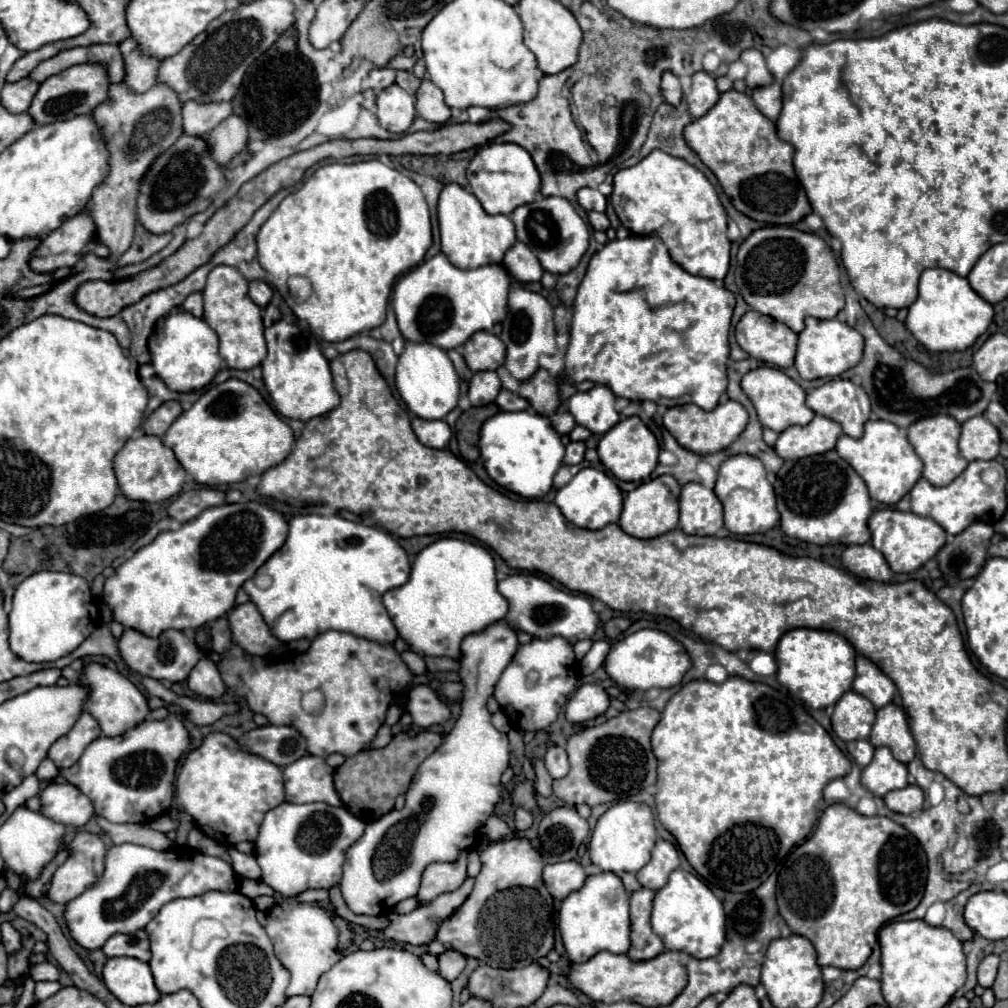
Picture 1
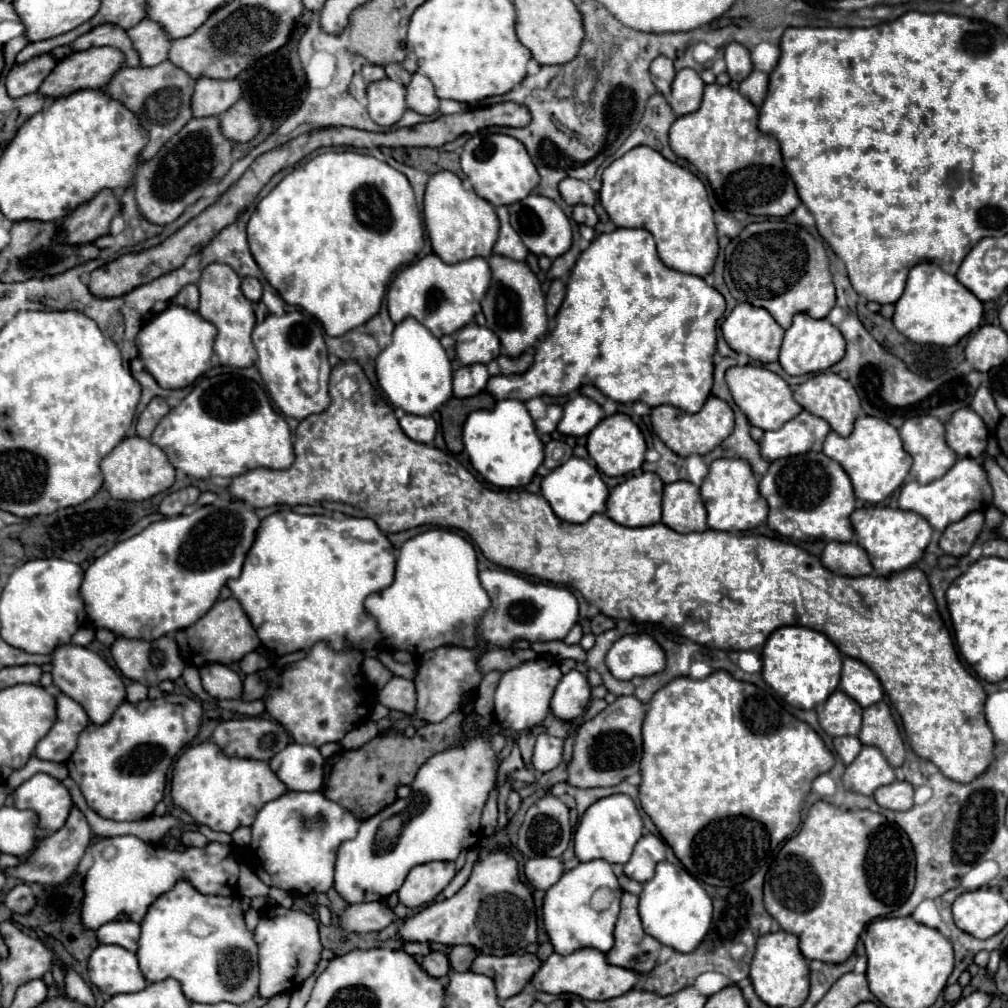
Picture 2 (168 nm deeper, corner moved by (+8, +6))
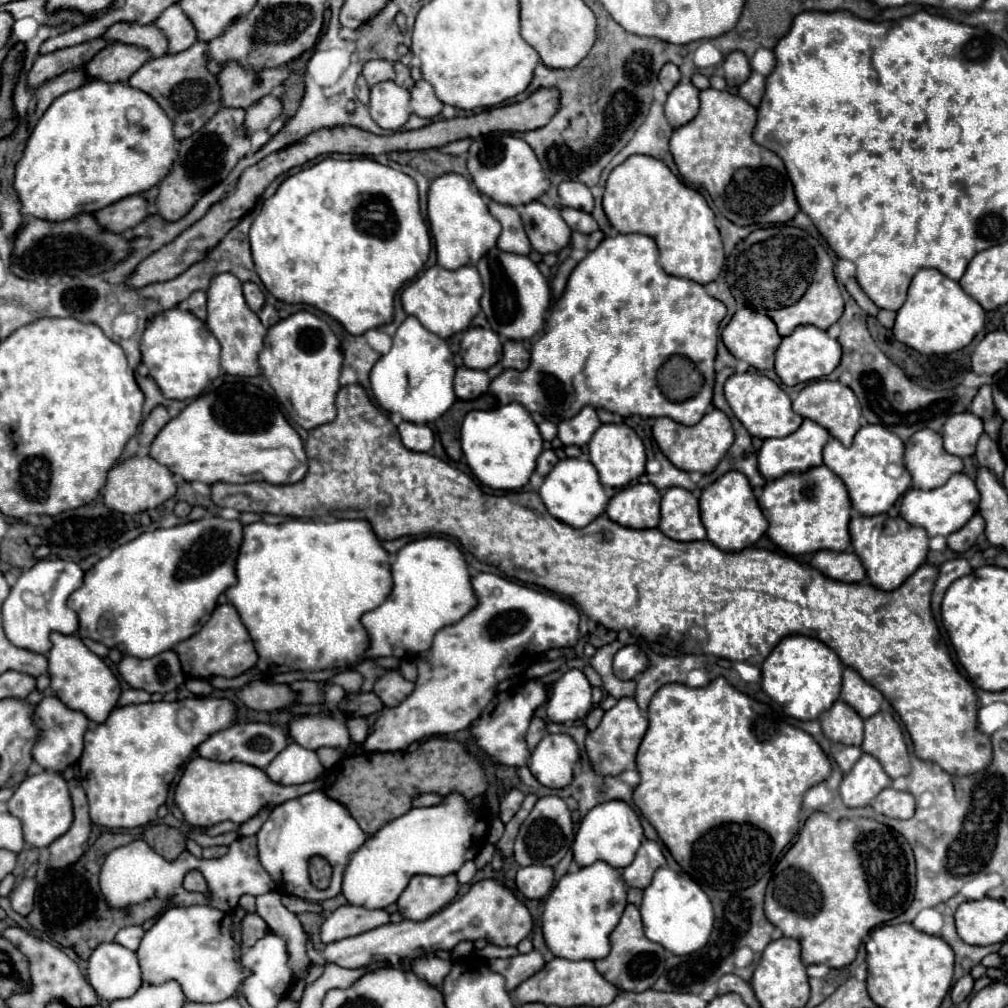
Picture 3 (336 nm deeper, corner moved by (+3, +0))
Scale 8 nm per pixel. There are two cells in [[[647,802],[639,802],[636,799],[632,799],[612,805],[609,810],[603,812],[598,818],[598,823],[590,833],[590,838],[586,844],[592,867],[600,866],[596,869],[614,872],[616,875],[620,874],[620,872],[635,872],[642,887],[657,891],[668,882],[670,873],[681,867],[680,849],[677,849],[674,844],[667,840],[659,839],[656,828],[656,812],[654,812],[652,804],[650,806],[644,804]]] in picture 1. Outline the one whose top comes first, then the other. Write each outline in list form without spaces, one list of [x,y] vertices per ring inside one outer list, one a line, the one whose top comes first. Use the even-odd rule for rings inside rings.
[[[636,799],[621,801],[612,805],[598,818],[594,830],[586,843],[592,867],[600,871],[614,872],[639,872],[651,860],[652,850],[659,835],[656,828],[656,812],[648,801],[639,802]]]
[[[657,839],[651,860],[636,873],[640,884],[650,890],[660,890],[668,882],[670,873],[681,867],[680,849],[667,840]]]

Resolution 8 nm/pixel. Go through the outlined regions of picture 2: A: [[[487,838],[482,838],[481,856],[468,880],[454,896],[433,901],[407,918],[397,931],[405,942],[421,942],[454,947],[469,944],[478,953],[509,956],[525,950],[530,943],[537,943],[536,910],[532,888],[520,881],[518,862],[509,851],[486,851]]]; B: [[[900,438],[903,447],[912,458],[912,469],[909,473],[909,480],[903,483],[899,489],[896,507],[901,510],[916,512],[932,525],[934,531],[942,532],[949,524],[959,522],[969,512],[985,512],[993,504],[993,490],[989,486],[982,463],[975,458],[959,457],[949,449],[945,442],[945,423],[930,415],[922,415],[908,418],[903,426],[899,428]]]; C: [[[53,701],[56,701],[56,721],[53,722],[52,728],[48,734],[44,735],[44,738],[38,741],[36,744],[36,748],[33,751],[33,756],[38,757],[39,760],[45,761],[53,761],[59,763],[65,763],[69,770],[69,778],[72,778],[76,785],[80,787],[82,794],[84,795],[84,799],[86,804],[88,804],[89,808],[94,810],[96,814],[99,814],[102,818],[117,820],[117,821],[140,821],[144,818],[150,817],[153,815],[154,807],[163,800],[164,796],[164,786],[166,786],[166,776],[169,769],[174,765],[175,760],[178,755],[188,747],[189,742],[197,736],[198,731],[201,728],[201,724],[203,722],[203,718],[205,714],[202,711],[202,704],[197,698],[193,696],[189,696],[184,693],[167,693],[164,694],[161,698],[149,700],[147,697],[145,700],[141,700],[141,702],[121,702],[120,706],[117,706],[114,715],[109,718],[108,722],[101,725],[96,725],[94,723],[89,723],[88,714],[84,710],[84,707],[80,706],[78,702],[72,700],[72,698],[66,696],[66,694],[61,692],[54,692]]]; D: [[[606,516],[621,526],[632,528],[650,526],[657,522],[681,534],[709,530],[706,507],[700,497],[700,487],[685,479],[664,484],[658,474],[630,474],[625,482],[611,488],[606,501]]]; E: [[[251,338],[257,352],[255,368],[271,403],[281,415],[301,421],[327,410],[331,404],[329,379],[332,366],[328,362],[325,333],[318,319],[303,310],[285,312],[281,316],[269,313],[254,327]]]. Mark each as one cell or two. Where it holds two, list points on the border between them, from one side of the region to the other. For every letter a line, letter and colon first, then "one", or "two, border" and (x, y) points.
A: one
B: two, border (959, 457), (939, 478), (927, 483), (920, 483), (915, 479), (910, 479)
C: two, border (89, 723), (78, 734), (76, 747), (65, 762)
D: two, border (664, 484), (660, 503), (661, 520)
E: one

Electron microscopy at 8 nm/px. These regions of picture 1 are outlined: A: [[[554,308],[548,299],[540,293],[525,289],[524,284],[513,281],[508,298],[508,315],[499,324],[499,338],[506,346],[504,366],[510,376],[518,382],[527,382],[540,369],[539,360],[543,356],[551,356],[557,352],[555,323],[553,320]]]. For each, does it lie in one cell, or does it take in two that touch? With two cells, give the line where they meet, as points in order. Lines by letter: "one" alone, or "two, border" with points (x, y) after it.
A: one

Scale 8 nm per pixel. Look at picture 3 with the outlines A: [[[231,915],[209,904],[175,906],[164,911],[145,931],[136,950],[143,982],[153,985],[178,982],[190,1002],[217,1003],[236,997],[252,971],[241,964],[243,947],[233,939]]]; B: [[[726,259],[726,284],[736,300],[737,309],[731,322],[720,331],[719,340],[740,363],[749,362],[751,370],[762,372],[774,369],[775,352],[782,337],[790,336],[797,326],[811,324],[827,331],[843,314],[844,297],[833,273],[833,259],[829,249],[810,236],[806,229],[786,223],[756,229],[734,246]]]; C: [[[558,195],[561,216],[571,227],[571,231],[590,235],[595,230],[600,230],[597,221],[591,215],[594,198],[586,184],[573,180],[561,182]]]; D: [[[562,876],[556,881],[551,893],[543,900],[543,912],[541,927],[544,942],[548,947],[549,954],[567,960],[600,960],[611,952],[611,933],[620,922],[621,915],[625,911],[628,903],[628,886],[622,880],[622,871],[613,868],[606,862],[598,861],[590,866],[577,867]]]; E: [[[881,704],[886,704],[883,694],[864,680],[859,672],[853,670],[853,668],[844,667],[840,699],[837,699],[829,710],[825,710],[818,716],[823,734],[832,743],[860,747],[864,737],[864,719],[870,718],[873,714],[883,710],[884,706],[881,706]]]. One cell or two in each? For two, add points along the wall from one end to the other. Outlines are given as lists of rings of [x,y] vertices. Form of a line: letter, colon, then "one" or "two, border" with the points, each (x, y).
A: one
B: two, border (737, 308), (750, 307), (766, 313), (782, 336)
C: two, border (560, 208), (562, 206), (574, 207), (590, 213)
D: one
E: two, border (839, 699), (848, 703), (864, 718)

